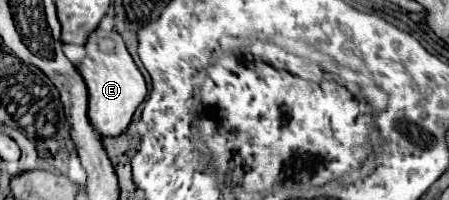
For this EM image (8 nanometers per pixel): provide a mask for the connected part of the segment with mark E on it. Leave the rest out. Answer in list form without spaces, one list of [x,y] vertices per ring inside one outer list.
[[[95,30],[85,44],[85,52],[87,54],[77,66],[77,70],[83,76],[89,94],[87,102],[89,122],[101,138],[117,138],[127,130],[133,112],[143,102],[147,94],[147,84],[141,72],[137,70],[133,58],[129,56],[123,38],[117,32]]]

